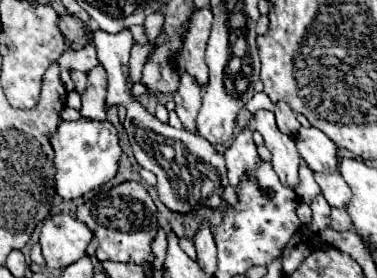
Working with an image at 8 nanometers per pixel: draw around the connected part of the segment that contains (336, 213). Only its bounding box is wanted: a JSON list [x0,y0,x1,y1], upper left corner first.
[330,207,353,231]

